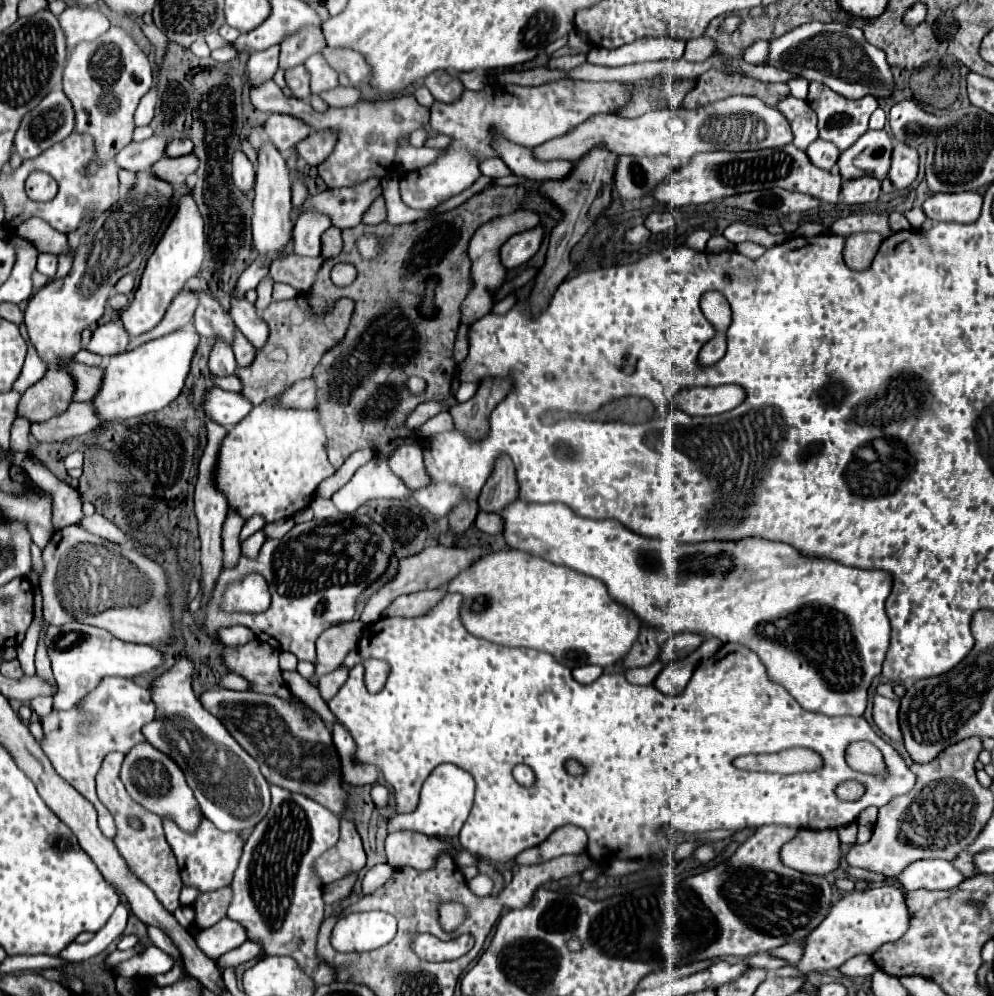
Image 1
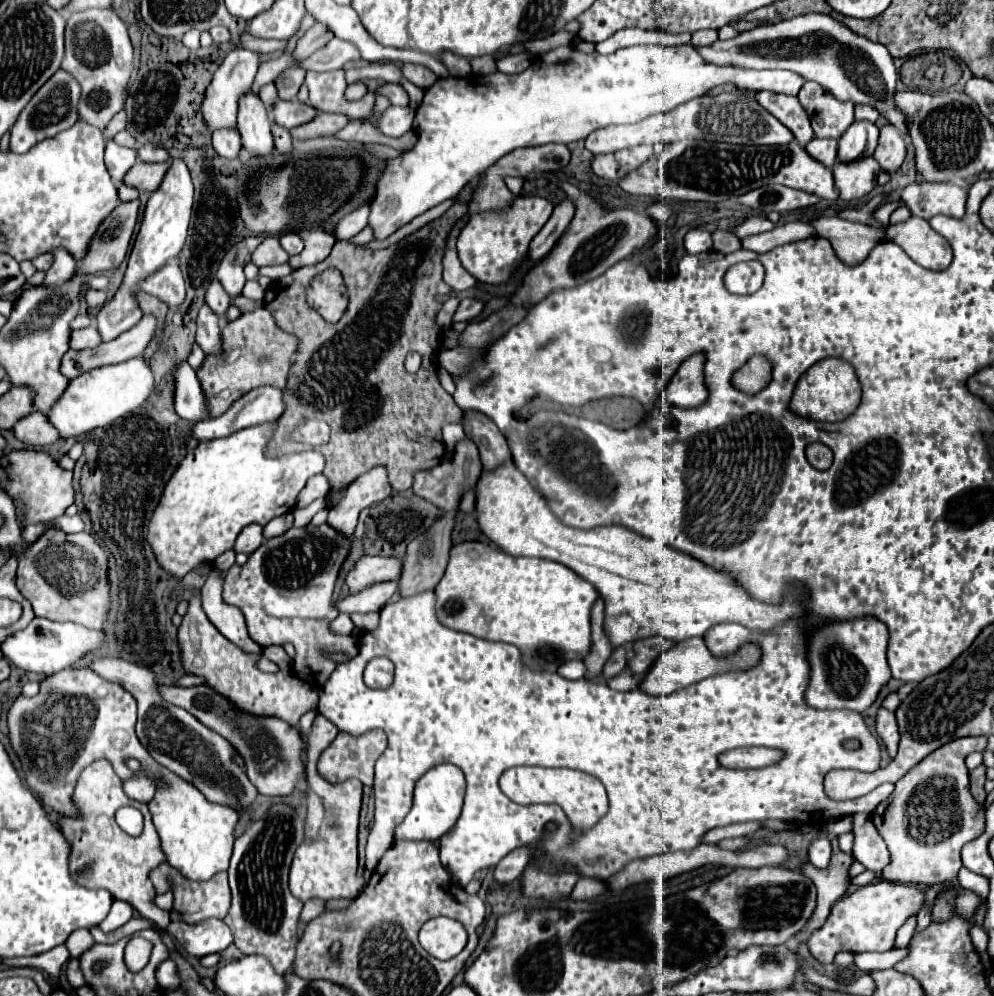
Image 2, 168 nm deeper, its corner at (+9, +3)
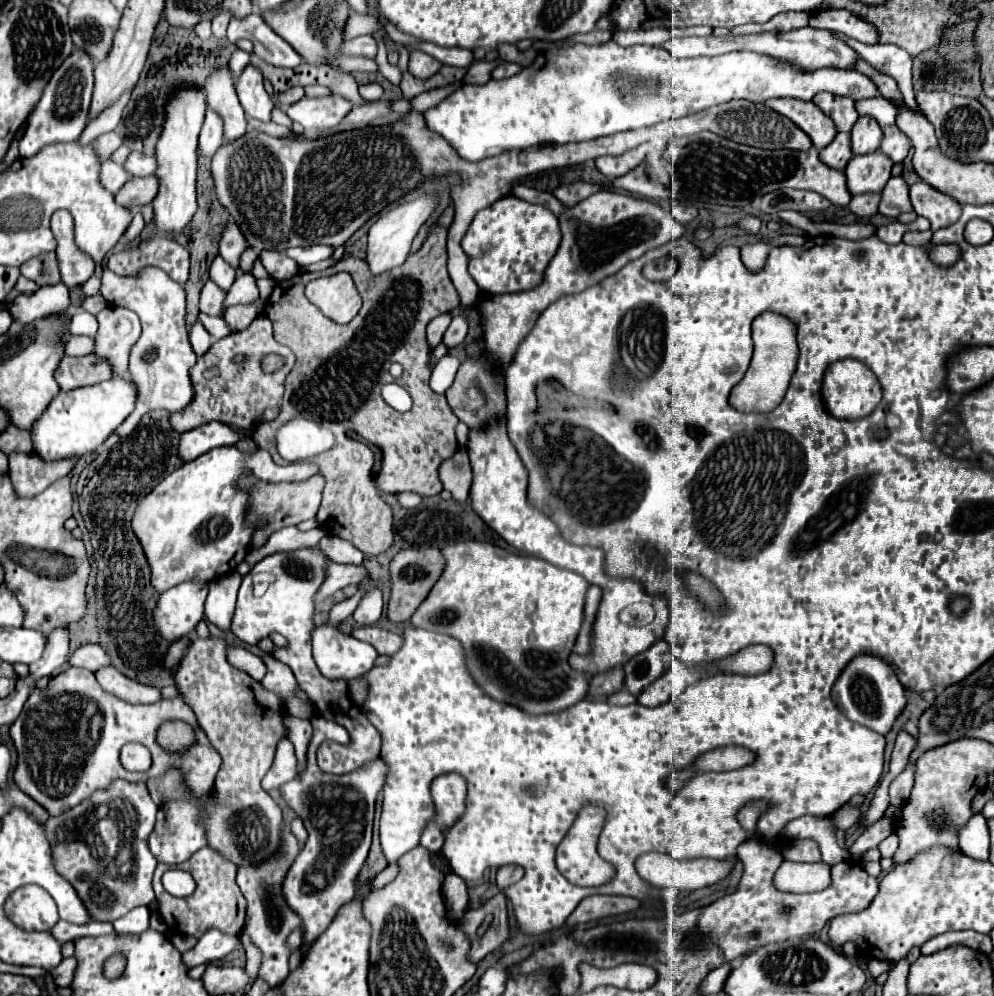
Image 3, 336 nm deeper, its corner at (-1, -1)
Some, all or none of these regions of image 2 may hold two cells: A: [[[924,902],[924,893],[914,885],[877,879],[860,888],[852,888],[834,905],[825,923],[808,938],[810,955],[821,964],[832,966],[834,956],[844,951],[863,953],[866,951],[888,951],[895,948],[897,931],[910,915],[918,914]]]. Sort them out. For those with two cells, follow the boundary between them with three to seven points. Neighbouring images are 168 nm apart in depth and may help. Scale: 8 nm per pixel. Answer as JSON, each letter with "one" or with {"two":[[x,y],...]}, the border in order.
{"A":"one"}

